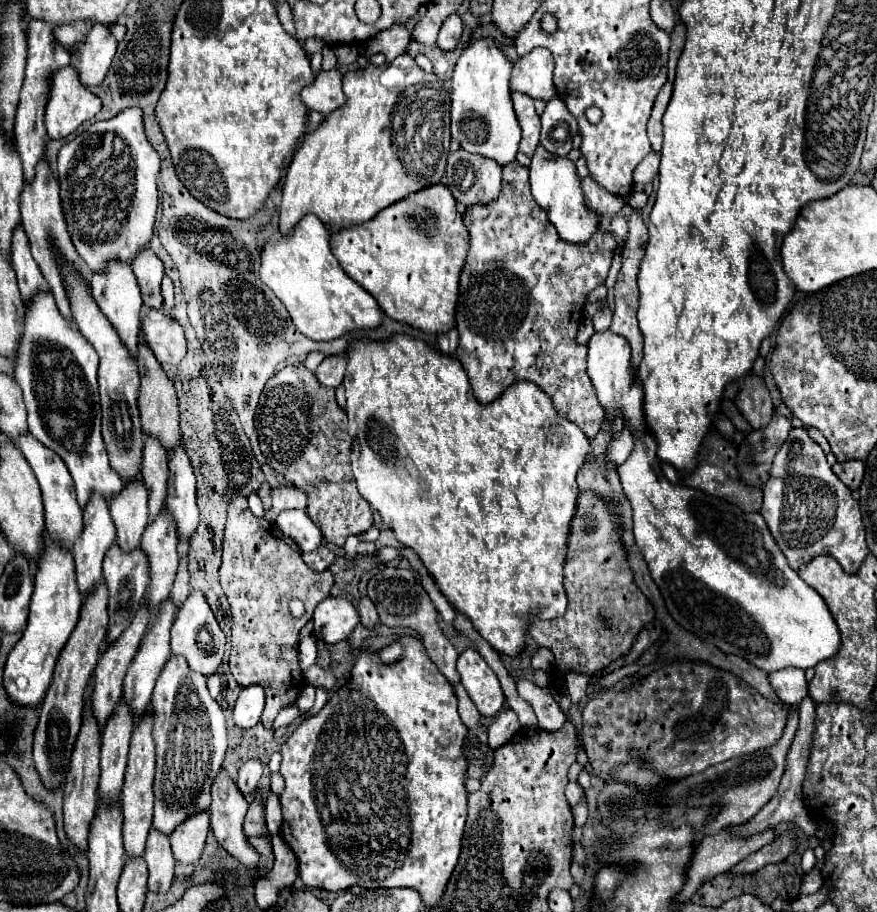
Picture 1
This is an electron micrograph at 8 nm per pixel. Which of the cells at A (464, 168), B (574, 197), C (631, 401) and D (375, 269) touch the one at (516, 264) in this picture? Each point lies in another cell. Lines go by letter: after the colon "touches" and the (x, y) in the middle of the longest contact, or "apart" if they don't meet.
A: touches (496, 196)
B: touches (550, 220)
C: touches (591, 381)
D: touches (462, 267)

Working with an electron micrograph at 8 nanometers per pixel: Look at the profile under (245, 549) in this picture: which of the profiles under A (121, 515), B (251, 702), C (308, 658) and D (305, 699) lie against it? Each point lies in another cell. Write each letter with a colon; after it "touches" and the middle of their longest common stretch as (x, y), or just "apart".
A: apart
B: touches (264, 698)
C: touches (298, 658)
D: touches (300, 692)

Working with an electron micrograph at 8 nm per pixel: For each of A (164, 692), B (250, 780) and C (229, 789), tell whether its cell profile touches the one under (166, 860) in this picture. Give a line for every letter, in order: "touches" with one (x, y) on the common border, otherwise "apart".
A: touches (160, 832)
B: apart
C: apart

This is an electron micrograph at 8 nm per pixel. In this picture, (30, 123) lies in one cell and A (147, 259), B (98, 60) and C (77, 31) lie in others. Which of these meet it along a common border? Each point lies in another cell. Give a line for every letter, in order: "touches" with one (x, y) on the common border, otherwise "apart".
A: apart
B: touches (70, 58)
C: touches (59, 41)

